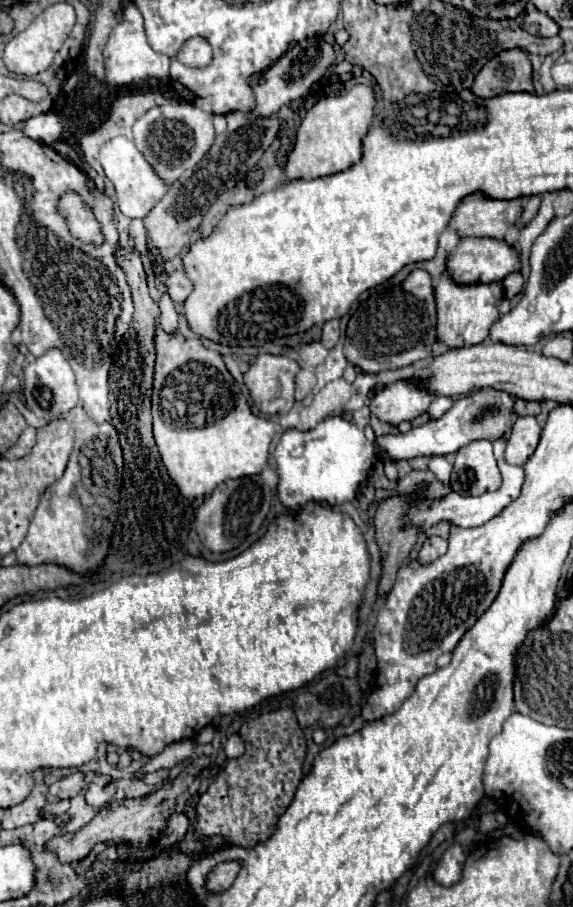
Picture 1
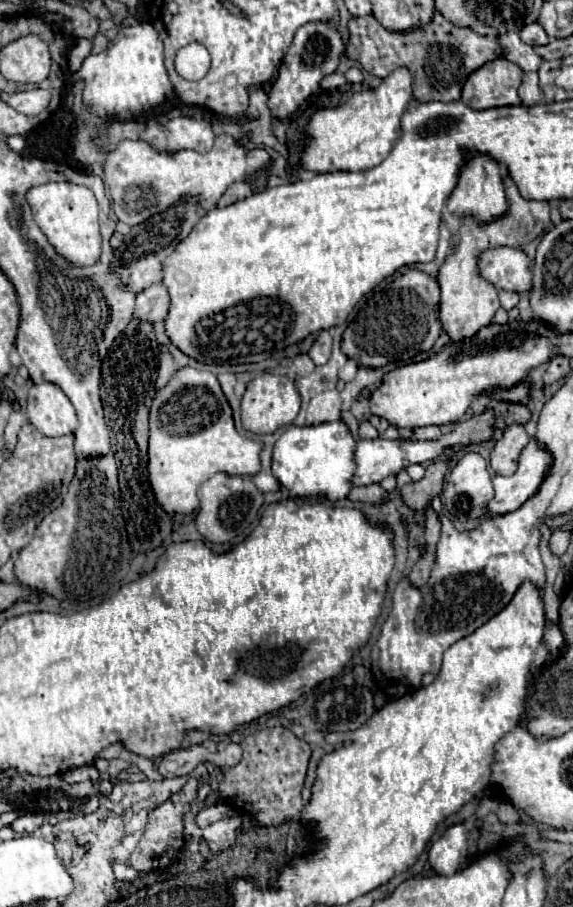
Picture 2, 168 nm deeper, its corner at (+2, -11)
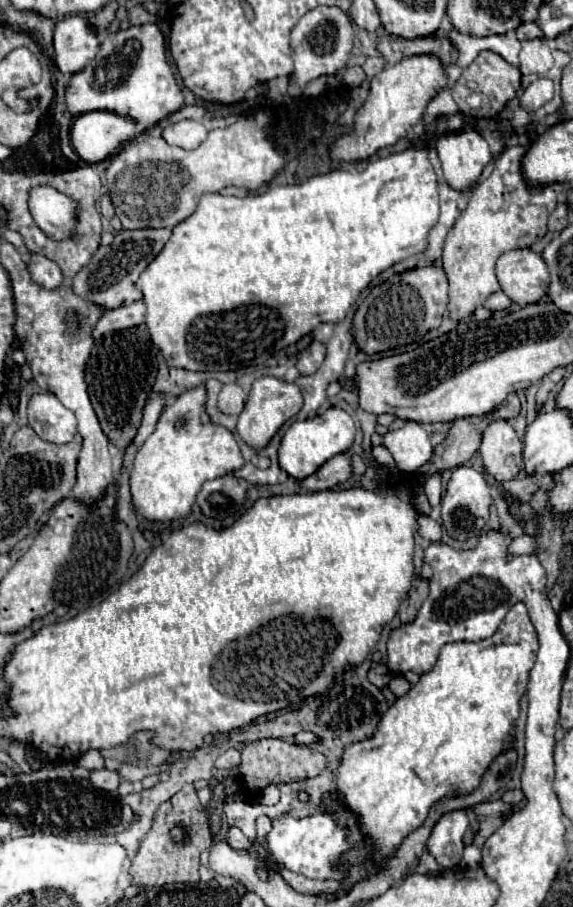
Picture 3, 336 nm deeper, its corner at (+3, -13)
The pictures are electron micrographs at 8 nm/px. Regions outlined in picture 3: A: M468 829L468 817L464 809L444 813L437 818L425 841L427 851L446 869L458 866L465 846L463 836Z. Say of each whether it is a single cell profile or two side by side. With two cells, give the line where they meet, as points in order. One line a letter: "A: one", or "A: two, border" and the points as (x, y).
A: one

